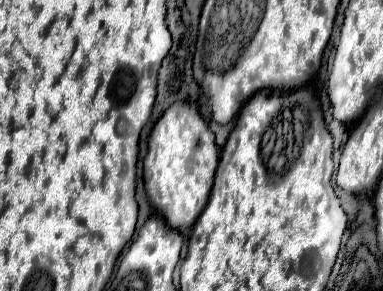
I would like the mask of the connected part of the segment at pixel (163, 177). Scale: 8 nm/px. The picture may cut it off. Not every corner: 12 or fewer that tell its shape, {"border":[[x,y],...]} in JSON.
{"border":[[197,106],[149,134],[147,198],[173,230],[203,212],[219,164]]}

